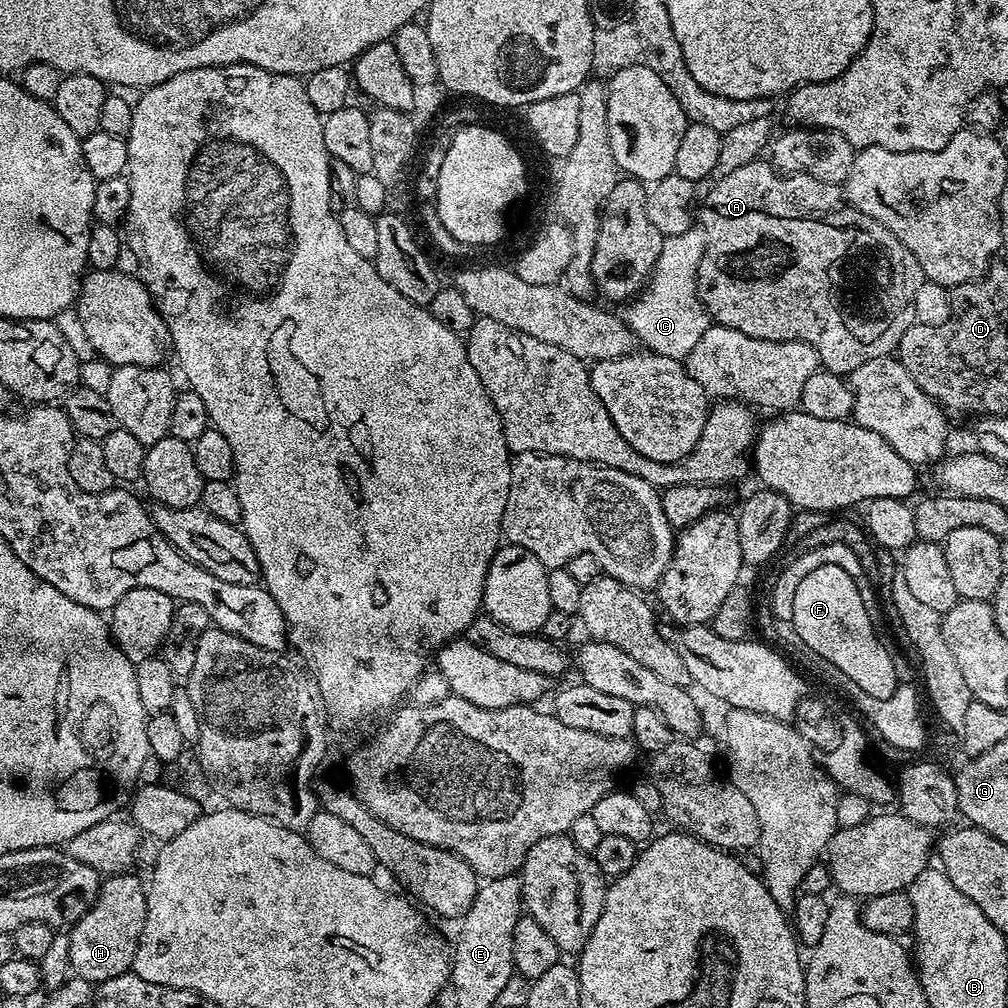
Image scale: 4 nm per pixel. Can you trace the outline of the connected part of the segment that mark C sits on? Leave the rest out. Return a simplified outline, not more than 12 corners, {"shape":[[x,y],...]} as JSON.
{"shape":[[706,234],[667,237],[623,307],[649,353],[683,361],[710,327],[696,293]]}

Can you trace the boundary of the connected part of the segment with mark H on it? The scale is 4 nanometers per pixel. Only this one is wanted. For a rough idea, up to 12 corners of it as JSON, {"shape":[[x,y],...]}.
{"shape":[[112,874],[71,925],[69,962],[93,986],[129,971],[148,894]]}

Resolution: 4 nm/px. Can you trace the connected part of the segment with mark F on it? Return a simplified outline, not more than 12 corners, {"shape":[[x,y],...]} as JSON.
{"shape":[[840,568],[796,592],[796,628],[870,698],[896,693],[893,653],[876,644]]}

